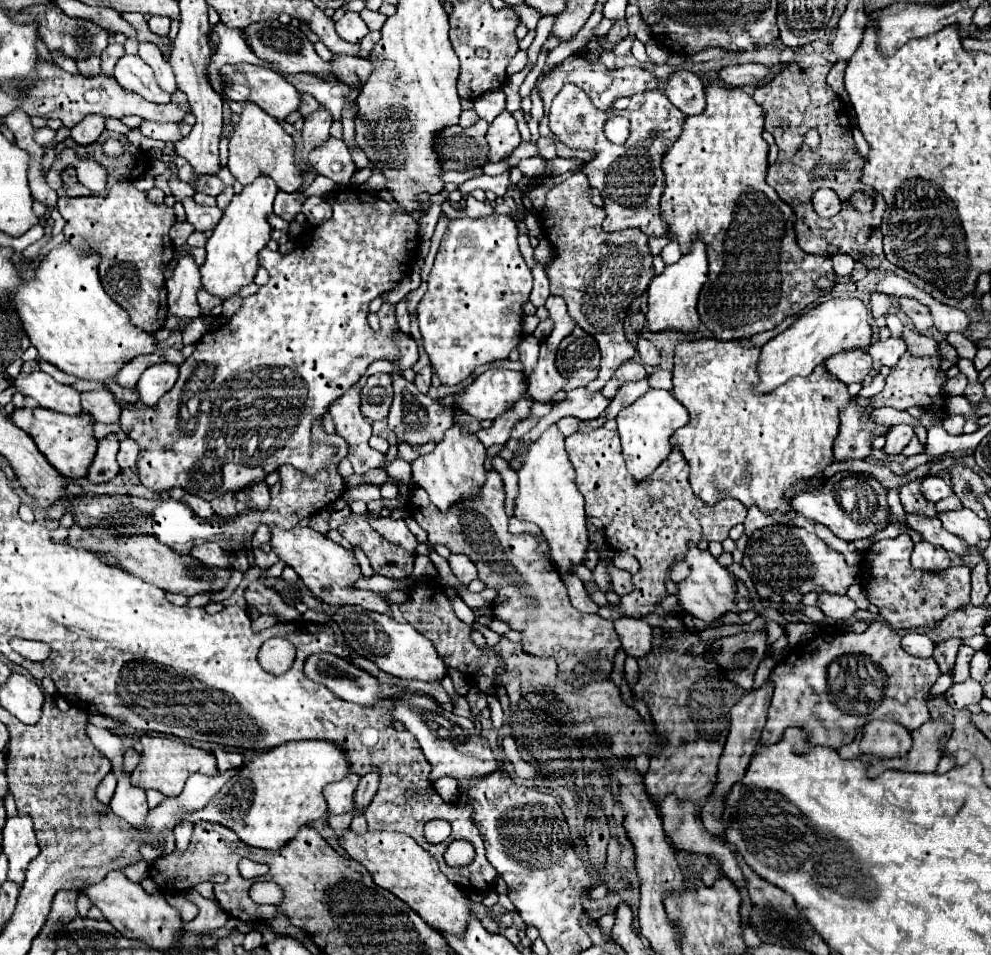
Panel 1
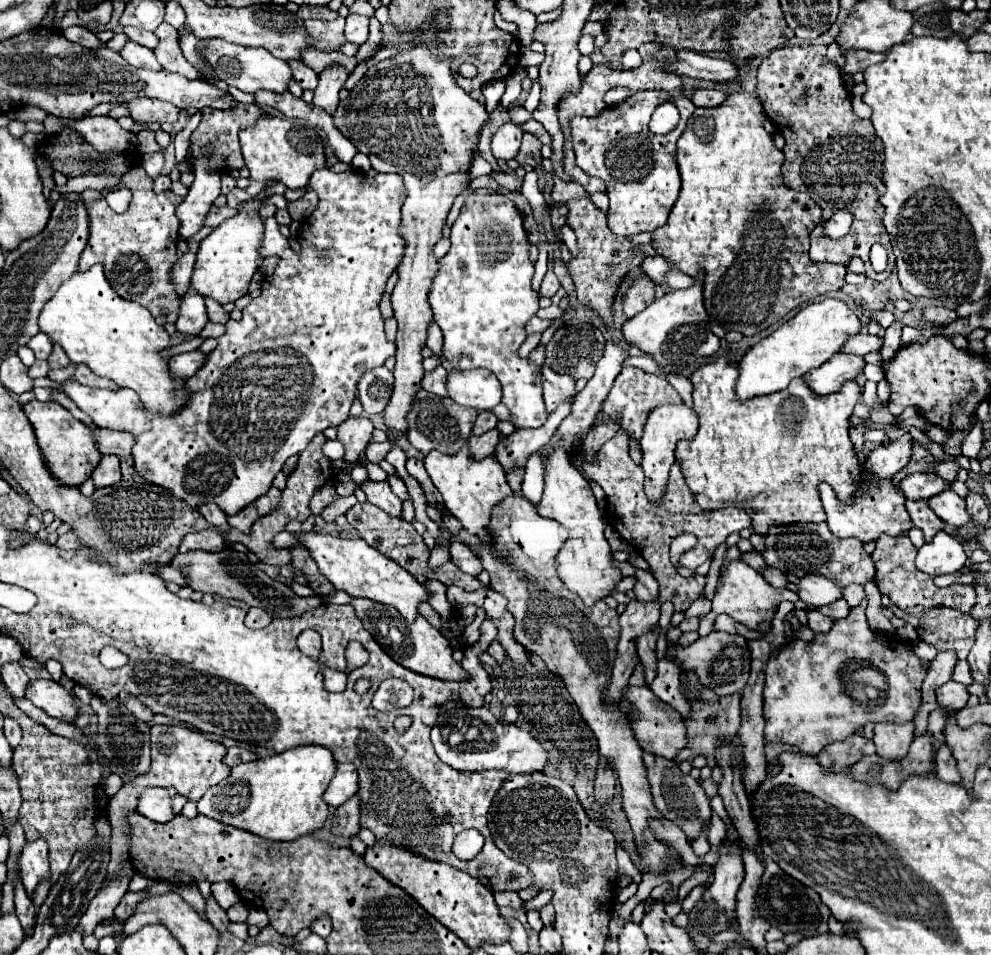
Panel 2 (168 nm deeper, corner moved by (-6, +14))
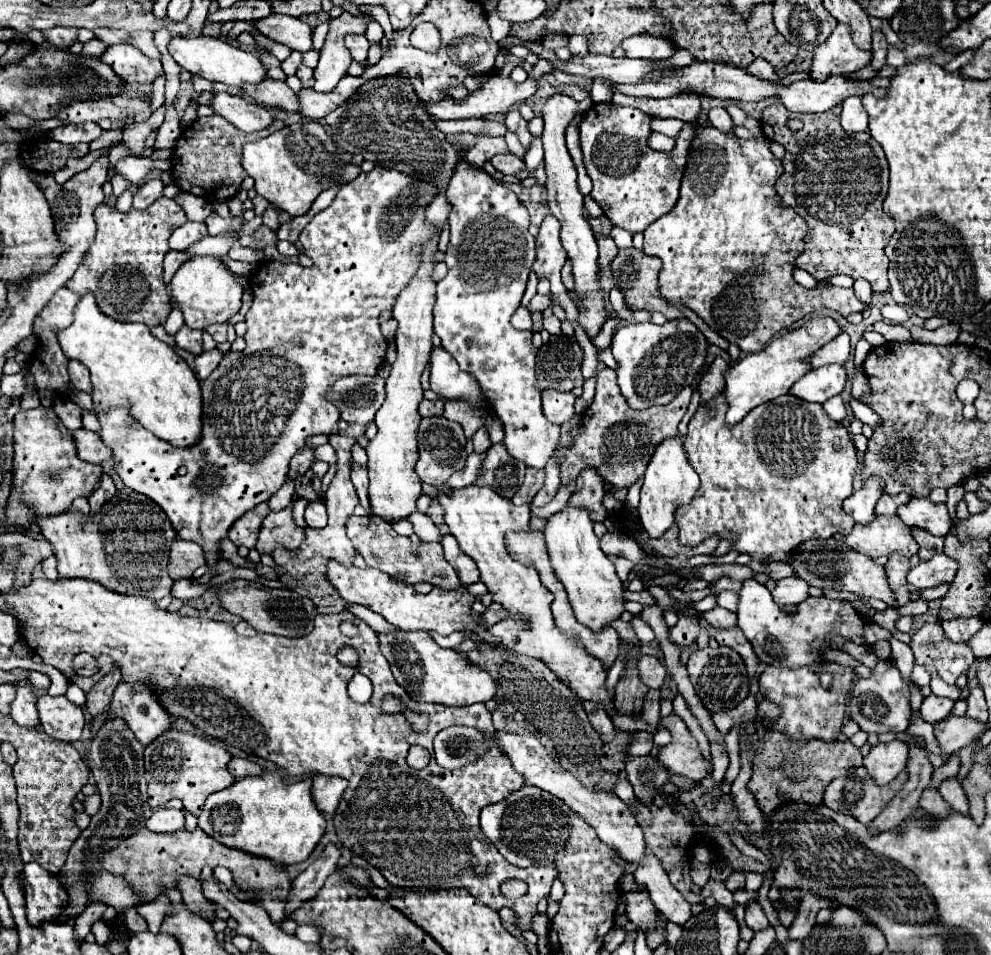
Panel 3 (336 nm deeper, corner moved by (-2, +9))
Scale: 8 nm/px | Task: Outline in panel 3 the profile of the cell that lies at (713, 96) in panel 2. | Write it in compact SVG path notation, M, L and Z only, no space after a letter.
M711 108L709 110L709 122L719 128L721 132L729 132L733 128L733 122L731 122L731 116L727 114L725 108Z

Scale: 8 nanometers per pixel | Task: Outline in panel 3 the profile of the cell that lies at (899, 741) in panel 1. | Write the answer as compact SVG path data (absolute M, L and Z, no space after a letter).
M901 740L889 744L879 742L865 756L863 766L879 786L889 784L907 766L907 744Z

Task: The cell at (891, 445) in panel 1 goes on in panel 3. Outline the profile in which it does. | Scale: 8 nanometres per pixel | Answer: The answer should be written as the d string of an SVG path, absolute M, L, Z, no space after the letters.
M873 474L869 476L869 480L865 480L865 484L855 490L845 502L843 502L843 510L849 512L855 522L861 524L869 524L871 518L875 516L875 504L883 494L883 478L881 474Z

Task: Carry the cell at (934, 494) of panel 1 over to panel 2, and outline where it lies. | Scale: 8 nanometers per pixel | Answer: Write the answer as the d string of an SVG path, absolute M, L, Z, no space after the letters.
M915 473L899 483L899 491L905 495L905 499L911 499L911 501L929 499L947 487L949 485L935 473Z

